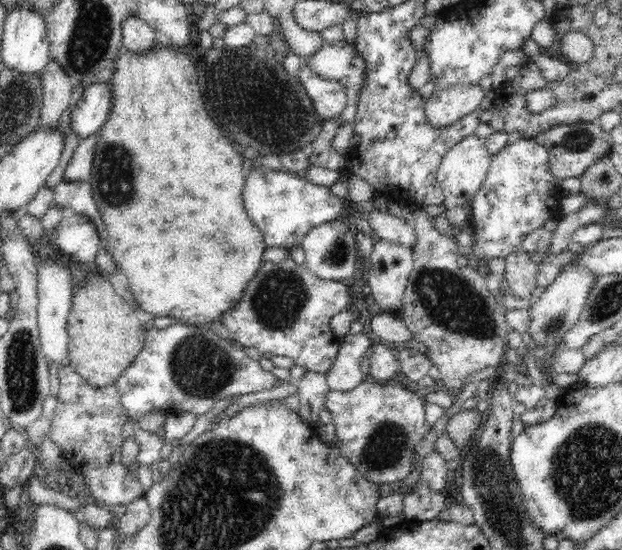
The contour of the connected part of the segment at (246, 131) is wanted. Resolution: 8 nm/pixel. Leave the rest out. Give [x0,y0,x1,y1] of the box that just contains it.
[200,18,320,156]

